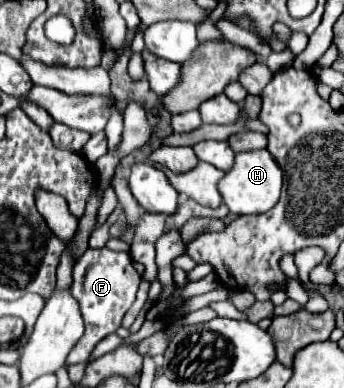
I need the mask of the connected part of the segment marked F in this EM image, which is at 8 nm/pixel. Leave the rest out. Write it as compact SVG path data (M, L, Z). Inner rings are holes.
M88 248L74 264L74 282L72 292L76 292L76 300L82 306L84 316L84 336L76 342L76 346L68 354L68 364L86 362L92 348L108 334L116 332L122 324L124 314L136 298L136 290L140 286L140 274L134 270L134 262L130 252L112 252L108 248Z

